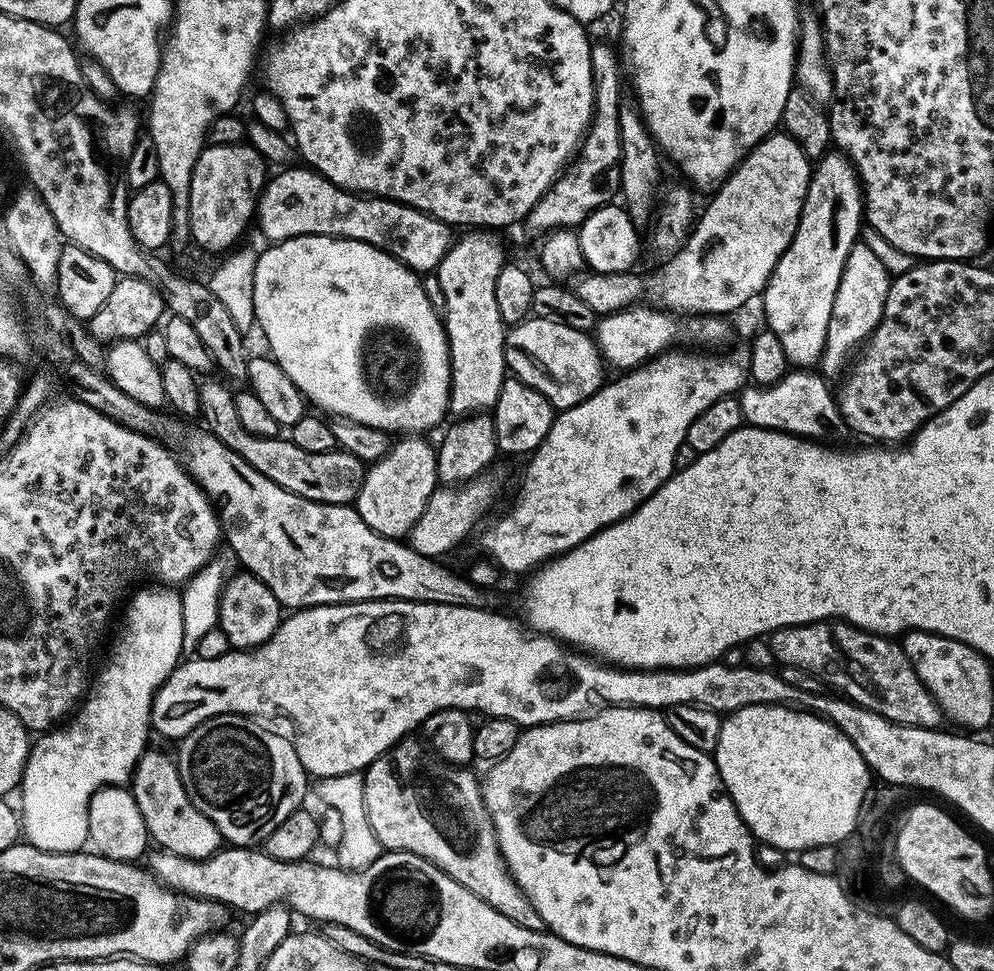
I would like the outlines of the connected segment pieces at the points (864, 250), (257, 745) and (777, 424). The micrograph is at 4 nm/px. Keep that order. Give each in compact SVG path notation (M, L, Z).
M862 240L857 241L847 255L838 293L835 295L834 310L831 311L830 326L827 328L827 342L820 363L821 371L827 377L832 378L836 373L839 375L851 357L850 350L857 349L880 324L891 281L891 273L874 255L874 250L870 250Z
M216 716L212 720L202 722L194 730L190 730L190 734L186 734L179 741L178 747L180 747L180 753L175 753L174 759L177 768L180 770L182 782L186 786L186 794L190 794L194 806L198 810L202 810L202 814L206 814L206 818L210 818L210 822L217 827L223 839L229 845L237 848L250 848L263 845L267 836L274 834L274 830L278 830L278 826L282 826L282 822L285 822L286 818L289 818L293 811L299 809L305 803L303 802L304 795L310 792L310 784L308 788L310 777L304 771L302 762L298 762L298 754L294 754L294 746L287 738L281 736L279 732L273 730L271 727L265 726L261 721L251 716Z
M790 370L778 382L748 386L739 393L744 424L775 432L788 432L806 440L836 442L850 436L848 423L842 418L837 397L828 389L829 381L816 370Z

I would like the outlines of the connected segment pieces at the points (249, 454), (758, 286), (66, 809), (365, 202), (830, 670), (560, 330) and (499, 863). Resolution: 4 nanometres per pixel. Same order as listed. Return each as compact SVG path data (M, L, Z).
M201 379L198 390L199 419L204 420L203 427L212 432L214 438L230 446L234 454L250 462L250 466L254 466L258 474L266 474L270 482L278 482L278 486L302 498L310 498L314 502L326 504L351 505L355 501L358 490L362 490L366 471L363 460L354 458L354 454L343 450L326 454L309 454L307 450L298 450L298 446L294 446L294 442L287 438L250 434L250 430L246 430L242 422L238 422L238 406L233 389L228 389L229 385L223 379L220 380Z
M777 130L767 136L755 148L749 150L730 175L711 193L712 201L704 208L704 213L695 217L679 252L671 257L669 264L656 268L648 277L640 270L627 272L593 272L585 271L575 277L574 290L586 306L597 316L609 316L622 312L625 308L639 305L647 301L657 310L667 310L673 314L690 316L727 317L727 312L736 312L743 304L759 297L768 284L770 274L774 274L774 266L778 266L778 258L790 246L794 234L798 230L798 222L802 214L804 199L808 193L808 184L812 181L813 161L790 138L787 132Z
M144 586L127 601L127 604L128 613L124 616L124 629L112 648L112 661L94 676L78 711L63 726L53 727L43 733L37 739L40 741L37 744L35 741L29 747L28 762L24 767L24 777L20 779L18 789L18 808L22 813L23 835L27 843L34 845L38 850L78 852L89 843L88 807L91 796L100 788L119 788L131 781L142 754L149 747L148 732L153 731L152 700L169 674L176 669L176 665L181 663L184 635L180 592L172 586Z
M307 166L292 167L277 171L280 173L265 183L260 189L260 198L256 201L254 224L255 227L260 227L261 234L268 242L289 240L295 236L335 236L341 240L361 240L390 253L417 274L435 273L442 258L446 258L453 246L453 229L440 220L435 220L427 212L420 212L408 204L399 204L396 200L385 200L383 196L367 196L339 188Z
M817 622L814 624L794 624L791 628L778 628L771 633L772 653L781 665L798 666L810 674L814 674L829 689L843 694L853 704L861 704L863 708L882 714L893 724L918 726L919 728L940 728L942 713L936 699L926 690L924 683L918 678L914 666L906 658L903 647L895 639L877 636L875 632L867 632L855 628L853 624L843 622Z
M534 315L505 331L504 367L515 379L526 382L526 386L534 386L534 390L545 396L556 410L586 402L586 398L606 383L606 361L600 354L599 344L589 333Z
M405 738L398 741L390 751L379 756L363 771L366 816L382 848L393 852L418 854L426 858L434 866L450 874L454 882L466 886L470 894L478 894L482 902L494 906L498 914L506 914L510 922L518 922L518 926L526 926L526 930L545 931L538 910L534 910L530 898L526 898L526 894L504 865L496 841L496 831L486 810L481 777L475 776L471 772L473 770L471 767L448 763L439 754L433 752L423 739L422 741L416 739Z

